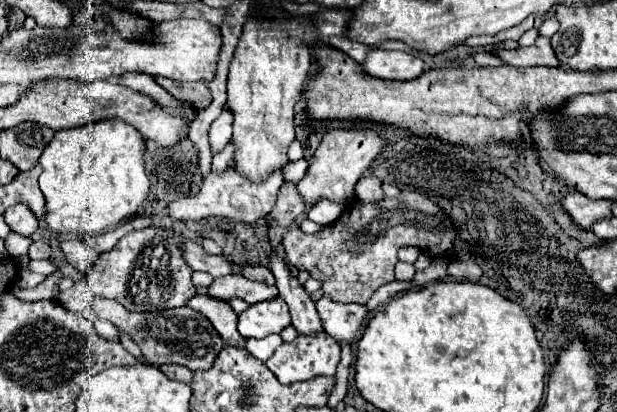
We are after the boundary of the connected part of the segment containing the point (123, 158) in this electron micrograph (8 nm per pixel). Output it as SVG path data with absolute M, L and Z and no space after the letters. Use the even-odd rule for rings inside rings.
M109 118L95 124L85 124L69 130L55 132L49 146L43 150L39 164L43 168L39 176L39 188L45 196L47 226L57 234L99 234L117 226L123 218L135 216L149 192L149 178L145 174L145 142L141 132L119 118Z

